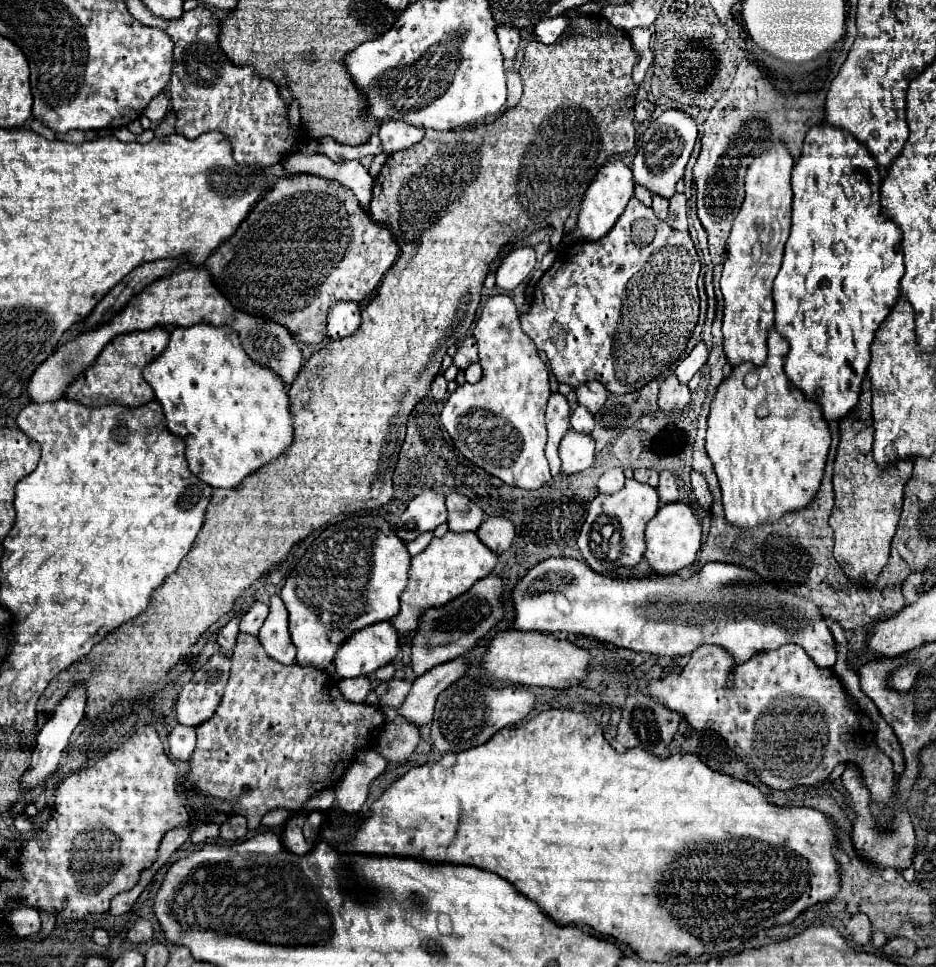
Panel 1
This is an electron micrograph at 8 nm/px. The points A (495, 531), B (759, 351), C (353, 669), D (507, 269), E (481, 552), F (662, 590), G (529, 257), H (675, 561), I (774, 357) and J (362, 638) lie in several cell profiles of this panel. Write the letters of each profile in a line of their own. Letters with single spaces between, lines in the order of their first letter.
A
B
C J
D G
E
F
H
I

